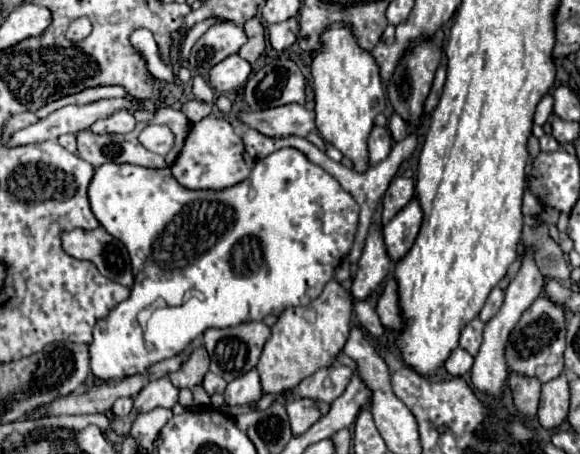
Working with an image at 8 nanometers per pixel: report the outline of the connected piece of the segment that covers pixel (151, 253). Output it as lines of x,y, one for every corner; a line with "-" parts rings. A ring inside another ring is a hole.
291,147
279,149
269,157
257,161
245,181
221,191
187,189
179,185
169,167
147,169
137,165
105,163
95,169
93,181
89,185
89,201
97,221
129,251
135,277
131,295
115,309
111,309
111,313
101,319
93,329
93,343
89,345
91,373
101,381
123,379
141,373
143,369
151,367
161,359
179,355
185,345
195,339
189,337
189,331
177,335
175,331
173,335
169,331
169,335
157,335
151,343
147,343
143,335
147,333
147,325
141,327
141,323
137,323
137,313
149,305
157,305
157,309
177,307
175,293
197,289
207,301
223,301
223,309
217,309
217,315
213,315
217,327
233,327
245,321
261,321
265,315
279,315
283,309
309,305
315,297
319,297
325,283
333,279
335,267
349,253
359,225
357,201
339,185
335,177
311,163
301,151
-
177,255
181,255
179,261
187,261
185,283
181,283
183,277
175,277

